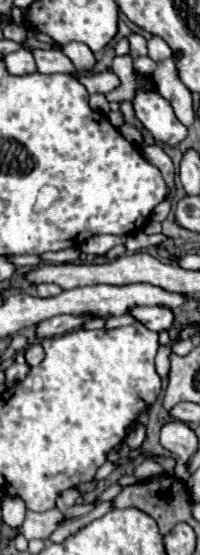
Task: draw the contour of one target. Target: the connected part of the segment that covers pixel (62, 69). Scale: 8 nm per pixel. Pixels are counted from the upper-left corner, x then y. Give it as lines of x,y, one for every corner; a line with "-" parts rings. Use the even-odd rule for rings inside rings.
38,49
32,55
36,59
36,65
38,65
40,73
74,73
76,71
72,61
60,51
54,51
54,49
40,51

